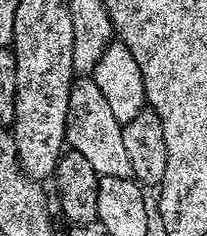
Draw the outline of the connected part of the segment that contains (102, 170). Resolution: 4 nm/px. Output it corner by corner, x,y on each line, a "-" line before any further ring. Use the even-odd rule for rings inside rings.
78,77
70,88
70,108
66,114
66,143
69,150
83,154
96,169
98,176
131,178
132,161
128,161
128,149
124,149
123,124
116,119
107,98
92,77

